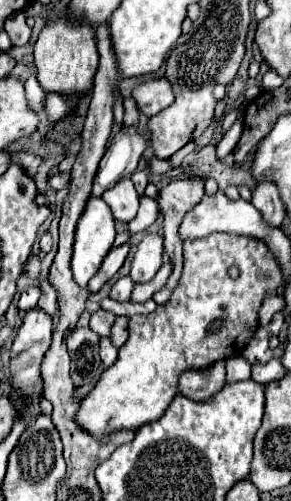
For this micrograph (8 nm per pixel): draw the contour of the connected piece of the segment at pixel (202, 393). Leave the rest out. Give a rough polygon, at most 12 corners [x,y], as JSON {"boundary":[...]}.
{"boundary":[[225,362],[181,374],[179,392],[205,402],[225,384]]}

